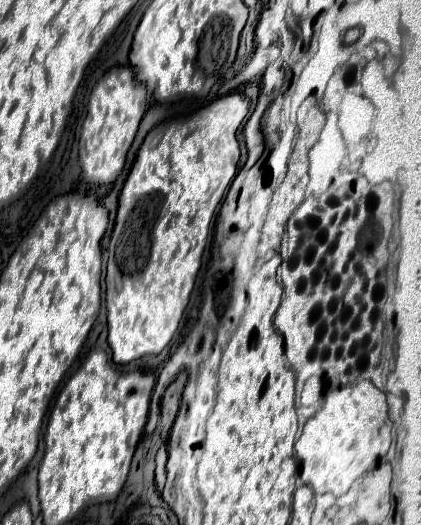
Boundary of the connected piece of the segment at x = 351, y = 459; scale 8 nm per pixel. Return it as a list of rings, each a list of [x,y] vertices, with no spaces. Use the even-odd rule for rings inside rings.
[[[358,382],[354,386],[344,386],[328,392],[324,406],[304,424],[302,436],[296,442],[296,456],[300,460],[300,478],[306,486],[310,486],[318,494],[332,492],[334,496],[342,496],[360,478],[368,468],[372,468],[380,458],[386,456],[392,444],[392,420],[388,418],[386,394],[378,390],[372,382]]]

